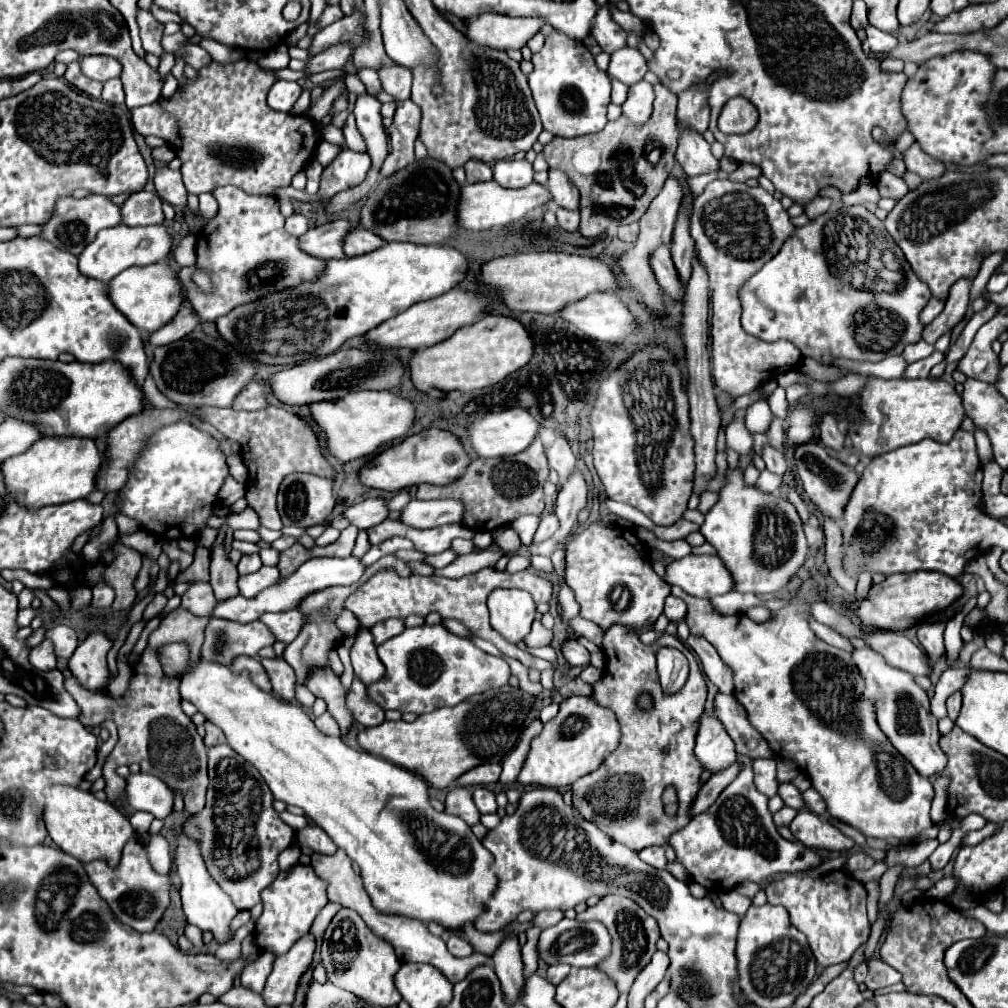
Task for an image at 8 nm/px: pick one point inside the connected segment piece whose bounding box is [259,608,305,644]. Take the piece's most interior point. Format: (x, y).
(285, 625)

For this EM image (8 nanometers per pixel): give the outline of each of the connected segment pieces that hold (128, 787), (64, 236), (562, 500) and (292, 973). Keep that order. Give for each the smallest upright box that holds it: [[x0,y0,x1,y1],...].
[[125,774,173,818],[39,194,121,256],[529,470,587,556],[263,932,315,1006]]

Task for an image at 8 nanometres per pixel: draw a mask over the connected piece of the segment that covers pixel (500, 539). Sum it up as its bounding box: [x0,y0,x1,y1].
[493,528,521,554]

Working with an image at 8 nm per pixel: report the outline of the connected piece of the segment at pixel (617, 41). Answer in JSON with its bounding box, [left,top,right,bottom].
[591,6,627,54]

